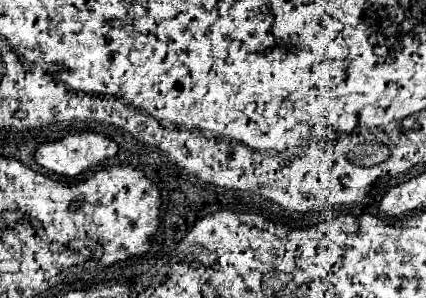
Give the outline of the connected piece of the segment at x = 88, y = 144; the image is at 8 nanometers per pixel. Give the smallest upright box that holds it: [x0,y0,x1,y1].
[35,132,117,178]

